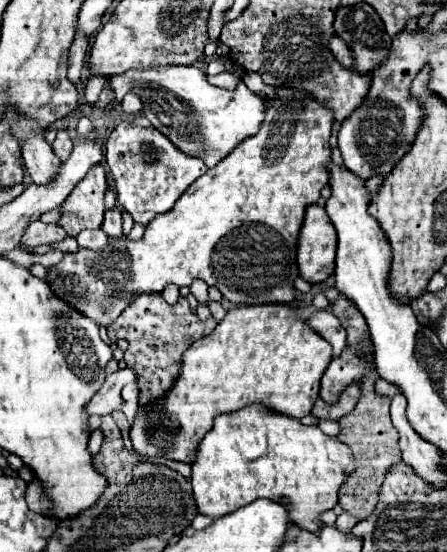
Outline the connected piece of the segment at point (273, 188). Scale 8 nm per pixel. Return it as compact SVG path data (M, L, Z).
M283 86L275 88L275 92L275 98L265 98L265 120L259 132L239 142L223 162L199 176L167 214L147 224L141 240L133 242L123 236L117 242L113 240L105 250L81 248L75 254L65 254L55 268L47 270L47 282L53 292L99 326L111 324L135 294L161 292L169 282L189 286L193 278L217 286L233 304L291 302L295 298L293 280L299 276L295 244L305 208L319 200L321 188L329 182L333 110L317 98L311 98L311 94L305 94L305 90L289 90Z

